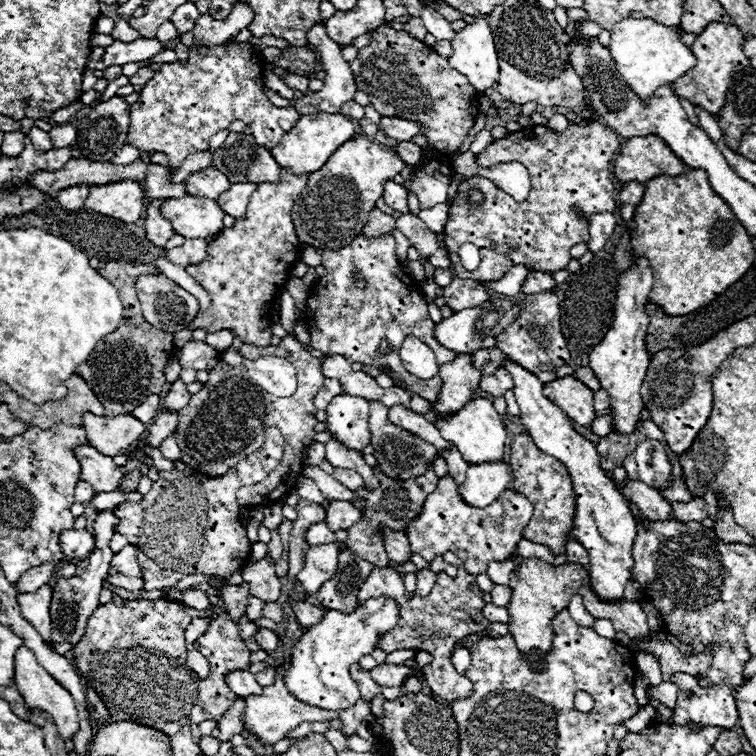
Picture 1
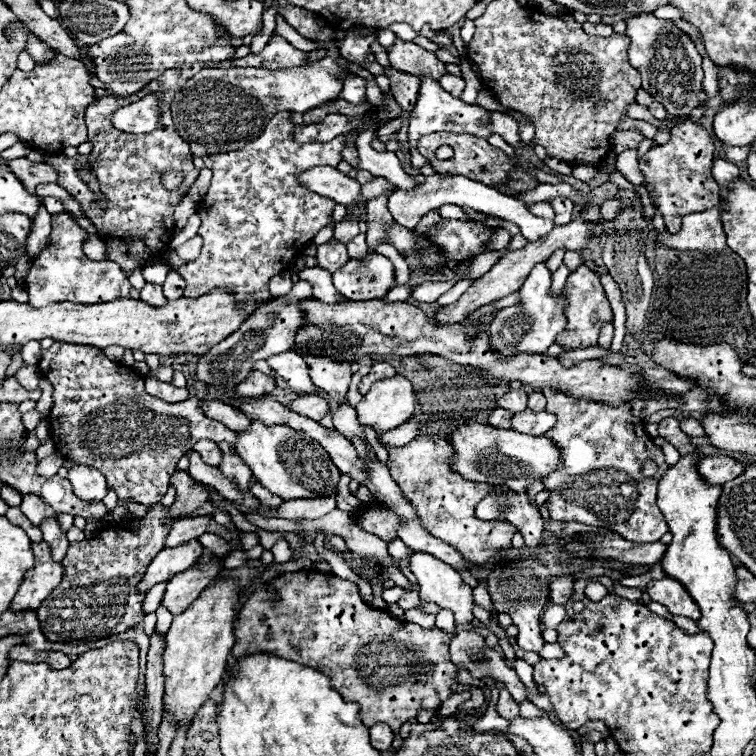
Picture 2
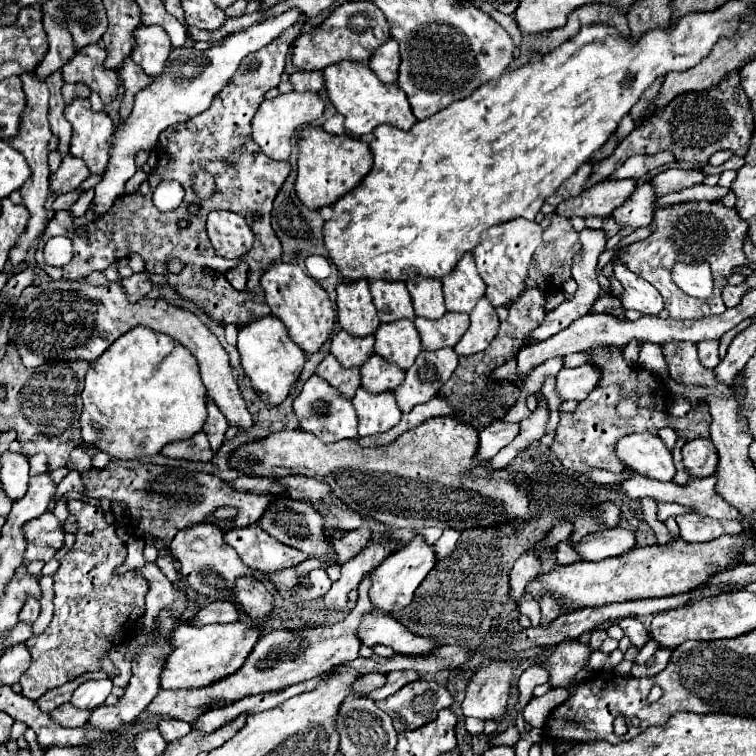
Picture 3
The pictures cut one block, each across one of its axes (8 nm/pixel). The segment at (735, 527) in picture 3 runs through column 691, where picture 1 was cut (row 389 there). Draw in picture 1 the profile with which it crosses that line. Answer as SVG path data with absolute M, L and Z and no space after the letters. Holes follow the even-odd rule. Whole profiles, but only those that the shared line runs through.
M506 360L504 368L508 368L512 380L514 380L514 396L520 404L520 418L526 426L528 434L534 438L536 446L558 458L562 464L566 464L576 492L576 516L574 516L574 528L572 536L588 548L590 556L590 582L594 592L604 600L618 600L624 598L624 586L630 580L630 572L634 566L632 560L632 546L636 538L636 518L632 516L628 502L608 478L608 474L600 466L600 454L596 452L594 444L586 438L582 438L574 428L570 418L552 404L542 394L542 382L530 374L528 370L520 368L512 360Z

